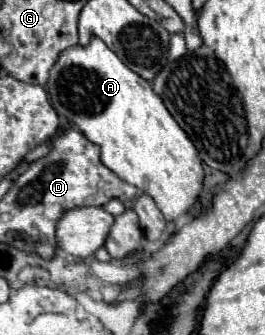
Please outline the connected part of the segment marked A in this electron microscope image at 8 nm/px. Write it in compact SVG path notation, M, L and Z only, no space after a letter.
M93 37L87 47L75 45L67 49L67 53L63 53L63 57L59 57L55 67L51 69L47 91L55 111L65 115L81 129L81 133L89 141L101 147L103 165L123 181L135 185L141 193L149 195L167 221L175 221L179 215L189 213L191 207L199 201L203 193L205 171L195 145L171 117L161 97L151 89L151 83L131 71L103 41Z

